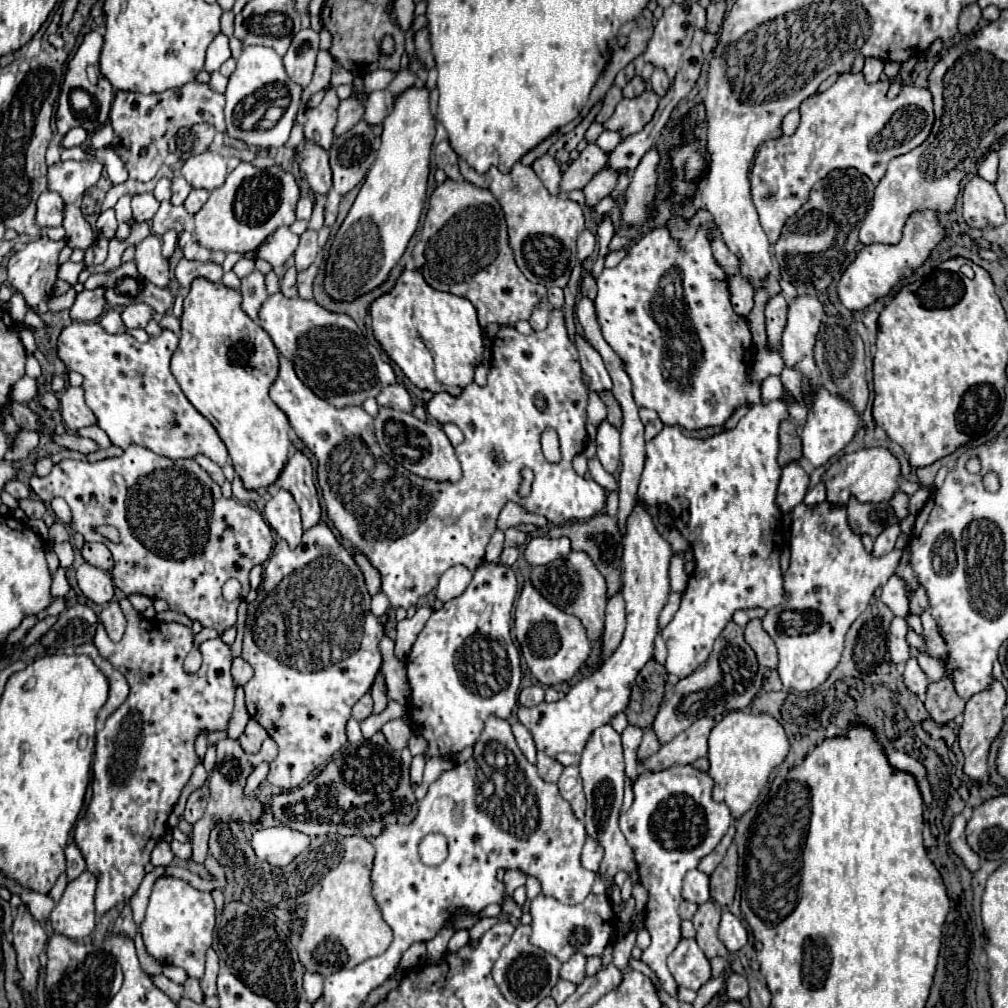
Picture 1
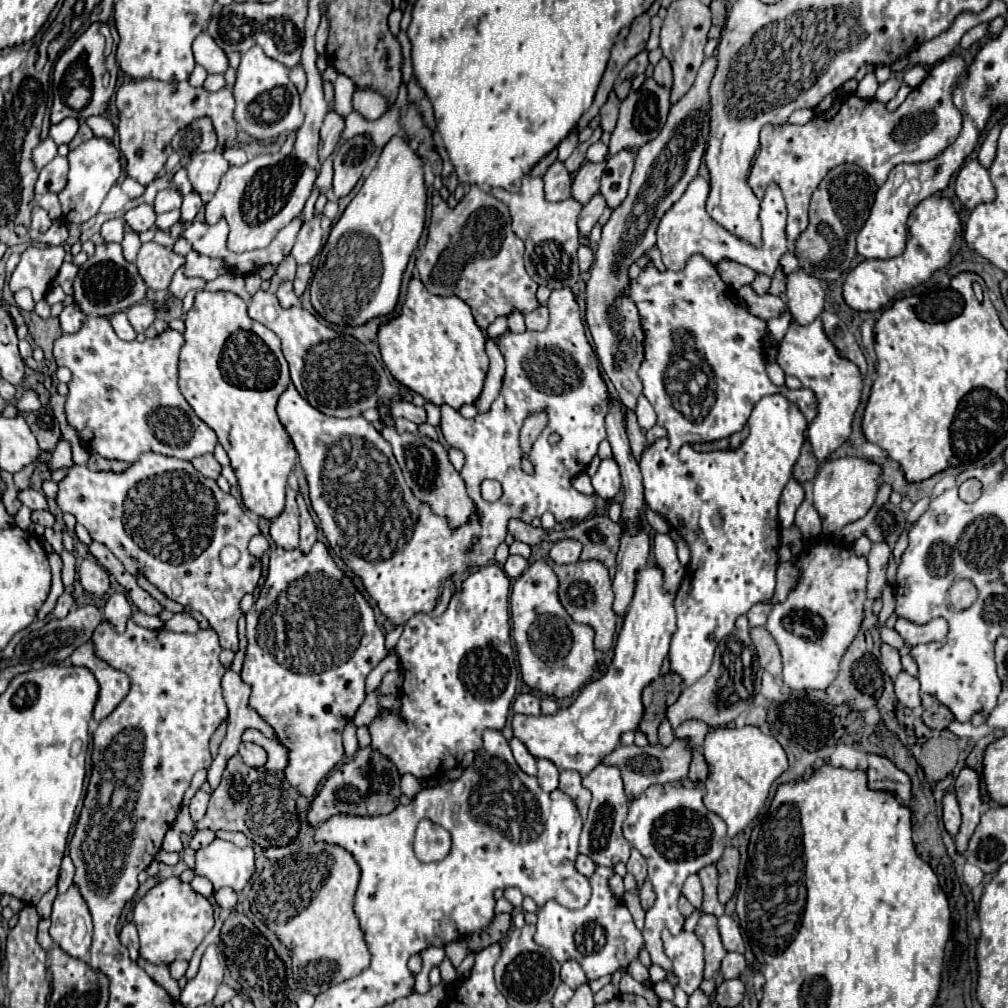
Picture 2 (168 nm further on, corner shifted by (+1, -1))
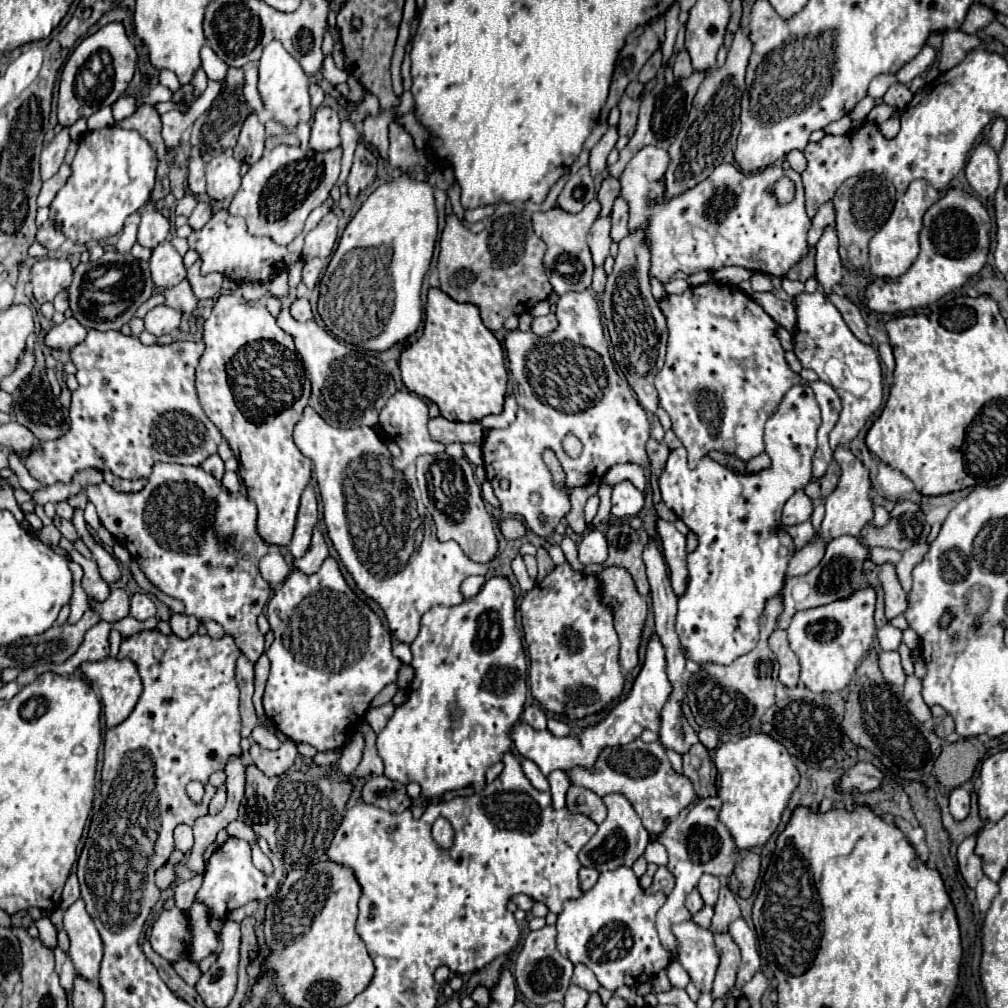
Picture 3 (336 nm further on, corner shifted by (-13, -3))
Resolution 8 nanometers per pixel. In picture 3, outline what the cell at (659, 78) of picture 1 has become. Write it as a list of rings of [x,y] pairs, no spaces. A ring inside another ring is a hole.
[[[685,50],[677,54],[675,64],[673,64],[673,74],[675,74],[675,78],[689,78],[693,74],[691,58],[689,58],[689,54]]]

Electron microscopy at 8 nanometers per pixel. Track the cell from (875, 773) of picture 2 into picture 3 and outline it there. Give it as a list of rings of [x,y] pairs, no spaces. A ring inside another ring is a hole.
[[[857,762],[847,774],[843,776],[841,790],[857,790],[857,792],[869,792],[883,786],[883,772],[869,764],[869,762]]]

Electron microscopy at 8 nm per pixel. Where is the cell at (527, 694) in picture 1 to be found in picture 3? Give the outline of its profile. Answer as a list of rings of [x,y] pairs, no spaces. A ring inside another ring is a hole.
[[[537,704],[525,708],[525,712],[523,712],[523,720],[525,720],[527,724],[531,724],[533,728],[537,728],[537,730],[543,730],[543,728],[547,726],[545,712],[543,712],[543,708],[537,706]]]

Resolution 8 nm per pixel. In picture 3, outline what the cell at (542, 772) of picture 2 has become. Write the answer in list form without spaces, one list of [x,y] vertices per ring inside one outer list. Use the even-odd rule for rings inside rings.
[[[553,770],[549,776],[547,776],[549,784],[551,784],[551,796],[553,796],[553,806],[555,808],[563,808],[565,806],[565,794],[567,794],[567,788],[571,786],[569,778],[567,778],[567,772],[565,770]]]

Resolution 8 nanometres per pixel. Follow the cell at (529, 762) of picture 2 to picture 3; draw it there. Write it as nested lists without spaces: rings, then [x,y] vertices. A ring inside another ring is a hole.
[[[523,758],[521,764],[523,764],[523,772],[525,772],[525,776],[531,780],[531,784],[533,784],[537,790],[549,790],[547,776],[543,776],[543,772],[539,770],[539,766],[535,766],[535,762]]]

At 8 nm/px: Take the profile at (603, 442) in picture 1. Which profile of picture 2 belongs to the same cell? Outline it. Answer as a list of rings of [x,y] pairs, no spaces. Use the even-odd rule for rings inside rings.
[[[603,460],[597,474],[591,478],[591,482],[593,482],[595,494],[601,500],[611,502],[621,490],[621,474],[617,468],[617,462],[615,460]]]

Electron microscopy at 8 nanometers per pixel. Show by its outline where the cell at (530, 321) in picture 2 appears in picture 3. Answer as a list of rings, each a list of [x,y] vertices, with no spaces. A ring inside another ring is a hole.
[[[551,312],[551,314],[547,314],[547,316],[535,318],[535,320],[533,320],[533,328],[531,328],[531,330],[533,330],[537,336],[547,336],[547,334],[551,334],[557,326],[559,326],[557,316]]]

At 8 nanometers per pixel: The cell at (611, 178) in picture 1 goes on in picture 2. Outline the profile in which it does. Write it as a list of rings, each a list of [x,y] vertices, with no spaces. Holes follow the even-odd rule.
[[[601,194],[593,196],[593,200],[591,200],[587,206],[583,206],[583,210],[581,210],[581,214],[579,214],[579,222],[577,222],[579,234],[581,234],[583,238],[589,238],[591,228],[597,224],[599,216],[603,214],[603,210],[605,210],[605,198],[603,198]]]

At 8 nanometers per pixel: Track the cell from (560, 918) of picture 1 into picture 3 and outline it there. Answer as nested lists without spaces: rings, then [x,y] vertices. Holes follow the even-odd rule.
[[[621,866],[617,870],[601,872],[597,884],[585,892],[577,900],[567,900],[563,904],[563,912],[557,916],[557,950],[567,956],[573,964],[585,964],[589,966],[599,984],[607,990],[615,990],[623,984],[627,986],[639,986],[645,982],[651,982],[653,976],[665,968],[671,962],[671,956],[667,950],[663,950],[657,930],[655,930],[655,916],[659,908],[665,904],[665,894],[645,894],[639,886],[637,876],[631,868]]]

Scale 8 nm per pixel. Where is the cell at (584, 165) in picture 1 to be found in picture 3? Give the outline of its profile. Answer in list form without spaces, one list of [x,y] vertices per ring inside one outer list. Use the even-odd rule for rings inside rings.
[[[607,176],[603,182],[601,182],[601,188],[597,192],[597,200],[601,202],[601,216],[607,216],[613,208],[613,200],[617,198],[621,186],[619,186],[619,180],[617,178],[611,178]]]

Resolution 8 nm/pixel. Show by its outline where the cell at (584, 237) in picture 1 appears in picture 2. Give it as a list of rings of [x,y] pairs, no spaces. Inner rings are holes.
[[[581,246],[579,248],[579,268],[581,268],[581,272],[587,272],[589,266],[591,266],[591,262],[593,262],[591,248],[589,246]]]

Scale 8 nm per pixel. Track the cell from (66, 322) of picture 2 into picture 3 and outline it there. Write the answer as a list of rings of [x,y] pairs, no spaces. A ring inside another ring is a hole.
[[[71,316],[63,324],[59,324],[59,326],[49,330],[49,334],[45,336],[45,344],[51,346],[51,348],[71,350],[75,344],[83,342],[85,336],[87,336],[87,328],[79,320],[75,320]]]

